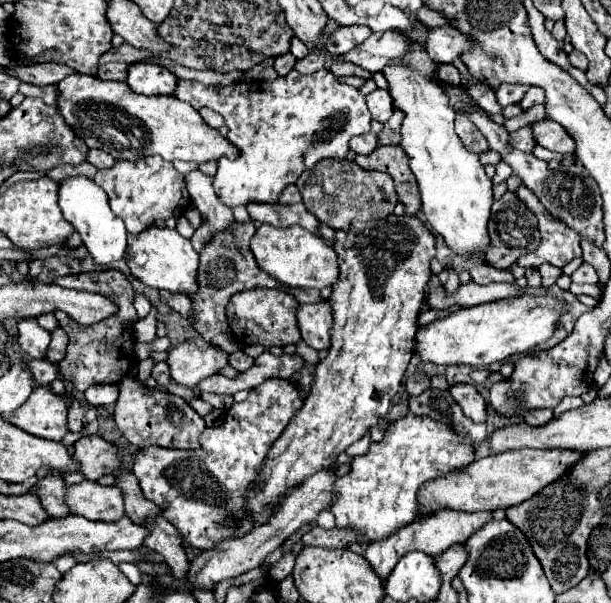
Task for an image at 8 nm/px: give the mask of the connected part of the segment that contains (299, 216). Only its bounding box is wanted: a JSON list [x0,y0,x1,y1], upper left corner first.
[246,202,318,232]

